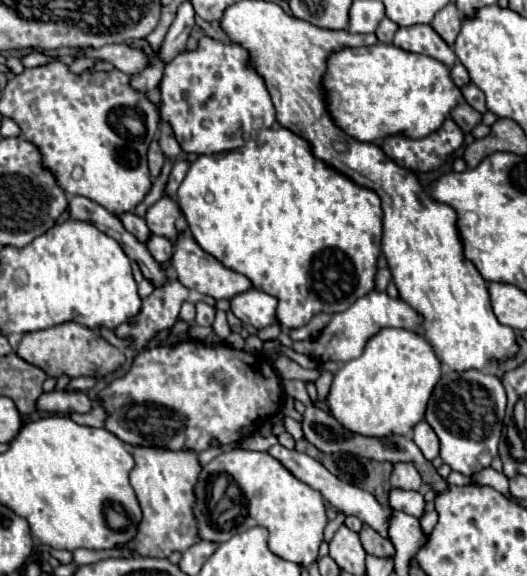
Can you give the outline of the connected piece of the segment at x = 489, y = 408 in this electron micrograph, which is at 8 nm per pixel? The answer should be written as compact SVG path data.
M445 371L427 403L425 421L433 427L441 443L441 459L461 475L473 475L491 465L505 417L505 389L501 381L485 371Z

